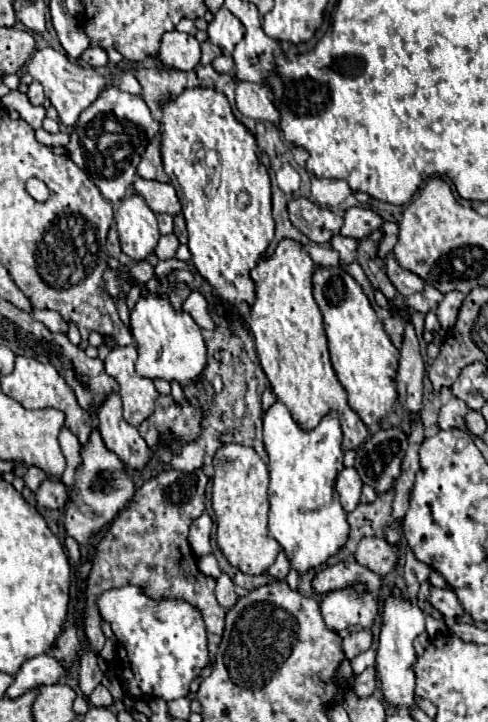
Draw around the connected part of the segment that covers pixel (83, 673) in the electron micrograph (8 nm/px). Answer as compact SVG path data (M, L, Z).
M84 651L80 657L80 671L78 671L78 685L84 697L88 697L104 679L104 671L96 663L96 653Z

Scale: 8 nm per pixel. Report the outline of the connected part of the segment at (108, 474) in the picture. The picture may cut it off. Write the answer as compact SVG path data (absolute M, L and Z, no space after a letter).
M98 429L90 431L86 445L80 445L80 457L82 463L76 467L74 485L70 487L68 493L68 503L64 511L64 529L68 537L76 539L76 543L84 547L96 533L100 533L108 523L112 523L120 511L128 509L134 503L136 485L124 461L120 461L118 455L106 449Z

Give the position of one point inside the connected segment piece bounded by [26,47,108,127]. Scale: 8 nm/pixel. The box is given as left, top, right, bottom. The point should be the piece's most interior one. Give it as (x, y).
(71, 88)

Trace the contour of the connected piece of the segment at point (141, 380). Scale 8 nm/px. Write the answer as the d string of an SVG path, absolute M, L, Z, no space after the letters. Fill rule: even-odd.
M128 345L114 347L104 361L106 373L118 383L118 395L124 403L124 419L134 427L138 427L154 411L154 401L158 397L154 383L146 377L138 377L134 371L136 357L136 347Z

